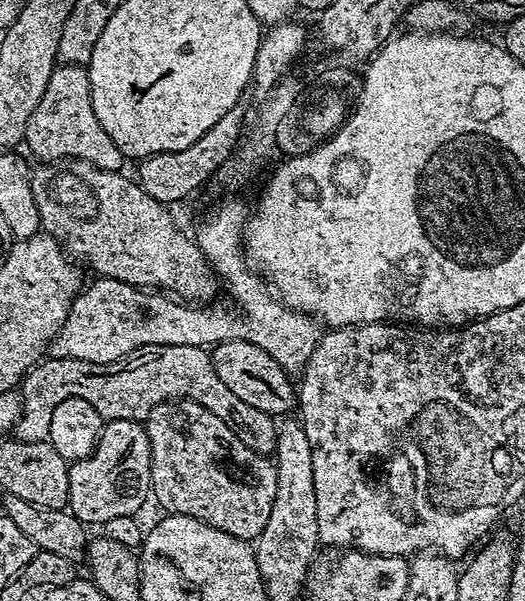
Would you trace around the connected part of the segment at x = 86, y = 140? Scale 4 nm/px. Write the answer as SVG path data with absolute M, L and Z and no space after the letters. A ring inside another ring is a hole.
M58 64L53 70L51 79L47 79L47 91L43 91L43 99L39 99L39 107L31 111L24 144L29 145L30 151L41 163L65 161L70 157L83 159L103 171L115 173L127 161L111 135L99 127L99 119L95 119L95 107L91 103L91 79L84 65Z

